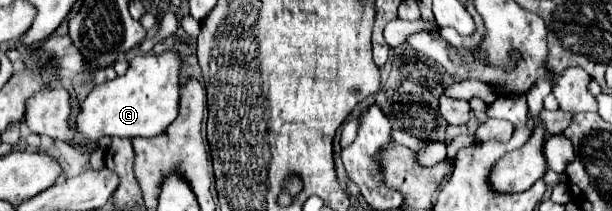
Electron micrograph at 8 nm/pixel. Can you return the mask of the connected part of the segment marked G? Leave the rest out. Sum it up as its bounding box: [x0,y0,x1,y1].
[76,48,182,142]

